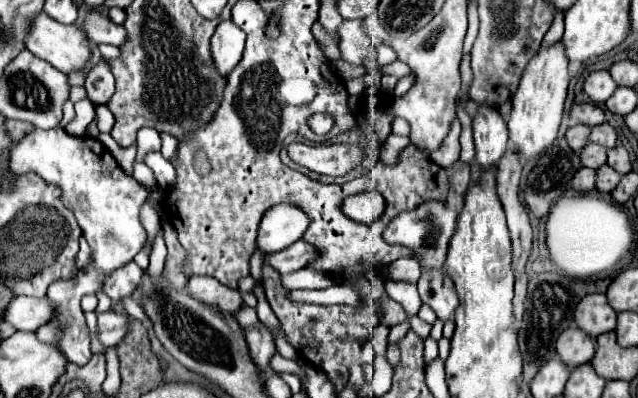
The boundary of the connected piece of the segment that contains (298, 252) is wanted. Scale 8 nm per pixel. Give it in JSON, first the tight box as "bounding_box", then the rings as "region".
{"bounding_box":[263,240,315,274],"region":[[[297,240],[295,244],[291,244],[289,248],[275,252],[275,254],[265,254],[263,262],[269,264],[271,268],[275,268],[279,274],[287,274],[287,272],[295,272],[305,268],[311,260],[315,260],[315,252],[311,248],[311,244],[303,244],[301,240]]]}

